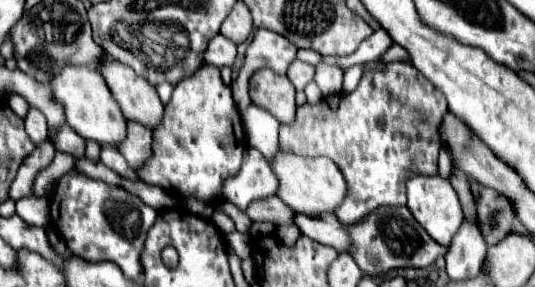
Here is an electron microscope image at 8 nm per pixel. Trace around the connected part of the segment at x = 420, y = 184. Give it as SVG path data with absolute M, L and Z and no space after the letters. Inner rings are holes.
M418 175L418 177L412 177L408 183L408 209L410 213L414 215L414 219L426 229L426 233L440 245L450 245L452 237L456 235L456 231L460 229L462 225L462 219L464 219L464 213L462 213L462 207L460 207L460 201L458 201L458 195L454 191L454 187L450 185L448 179L442 179L438 175L434 177L426 177L426 175Z

